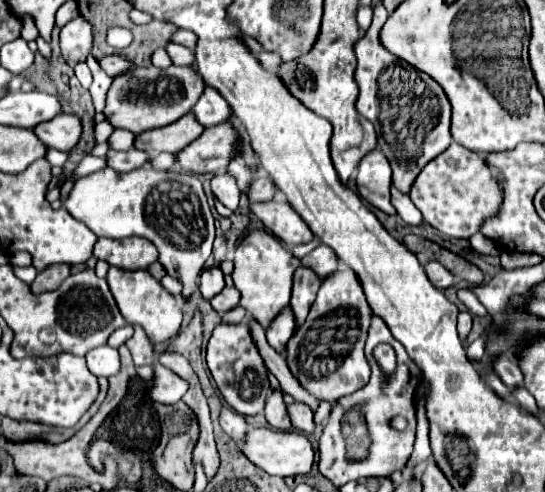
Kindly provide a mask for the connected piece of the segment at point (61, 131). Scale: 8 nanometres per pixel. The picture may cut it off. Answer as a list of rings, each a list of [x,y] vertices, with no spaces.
[[[58,114],[56,118],[42,122],[34,128],[34,132],[44,140],[50,148],[72,150],[82,136],[82,120],[74,114]]]

